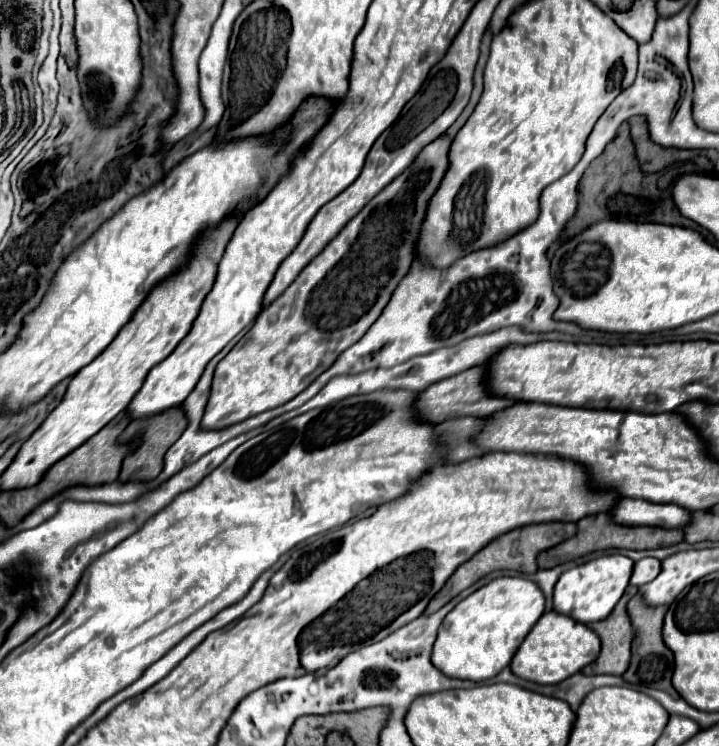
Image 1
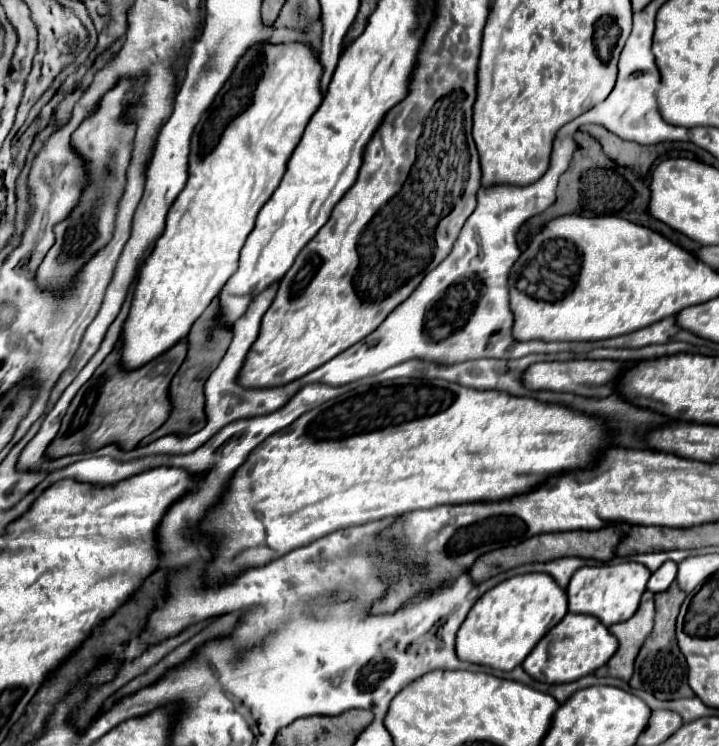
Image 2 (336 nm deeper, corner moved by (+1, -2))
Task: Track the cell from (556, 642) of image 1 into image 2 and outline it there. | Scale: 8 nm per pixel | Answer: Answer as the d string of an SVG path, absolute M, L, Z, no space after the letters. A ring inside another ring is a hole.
M566 613L564 619L538 641L532 653L524 659L522 667L534 679L542 679L548 675L548 683L570 683L594 673L614 655L616 649L616 637L610 635L610 631L596 617Z

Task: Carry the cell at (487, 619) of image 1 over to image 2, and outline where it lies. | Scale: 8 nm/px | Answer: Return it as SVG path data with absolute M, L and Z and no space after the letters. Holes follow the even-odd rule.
M526 573L510 577L486 591L470 609L456 635L460 661L512 671L520 665L534 645L568 613L566 591L546 573Z

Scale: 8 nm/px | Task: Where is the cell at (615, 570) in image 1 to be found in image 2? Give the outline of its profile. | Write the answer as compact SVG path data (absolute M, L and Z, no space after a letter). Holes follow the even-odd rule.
M618 563L618 565L596 565L582 567L570 579L566 589L568 593L568 611L570 613L586 613L600 619L606 627L614 623L622 623L630 619L640 603L640 597L646 589L646 581L650 579L650 571L642 563Z

